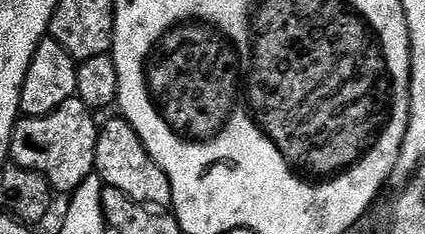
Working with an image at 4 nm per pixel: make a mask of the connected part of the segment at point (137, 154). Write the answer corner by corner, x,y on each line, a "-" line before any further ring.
124,118
109,120
100,125
95,146
95,172
101,177
102,185
123,190
137,202
151,202
155,206
169,208
173,202
171,182
167,174
151,158
151,154
143,146
139,134

